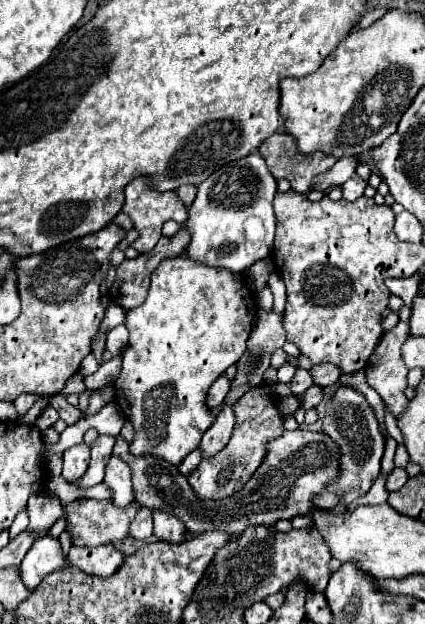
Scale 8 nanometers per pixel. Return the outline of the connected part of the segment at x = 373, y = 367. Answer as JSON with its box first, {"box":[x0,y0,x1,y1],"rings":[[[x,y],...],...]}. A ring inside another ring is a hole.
{"box":[365,321,409,419],"rings":[[[399,321],[397,327],[389,329],[389,331],[385,331],[385,333],[381,335],[381,339],[379,339],[379,343],[377,343],[373,355],[369,357],[367,367],[365,367],[365,377],[367,377],[369,387],[375,389],[375,391],[381,395],[381,399],[385,401],[387,409],[393,413],[395,419],[401,417],[401,415],[407,411],[405,407],[409,405],[409,399],[405,397],[407,373],[409,373],[409,369],[405,367],[405,363],[403,363],[403,359],[401,359],[401,347],[403,347],[403,343],[407,341],[407,337],[409,337],[409,323]]]}

